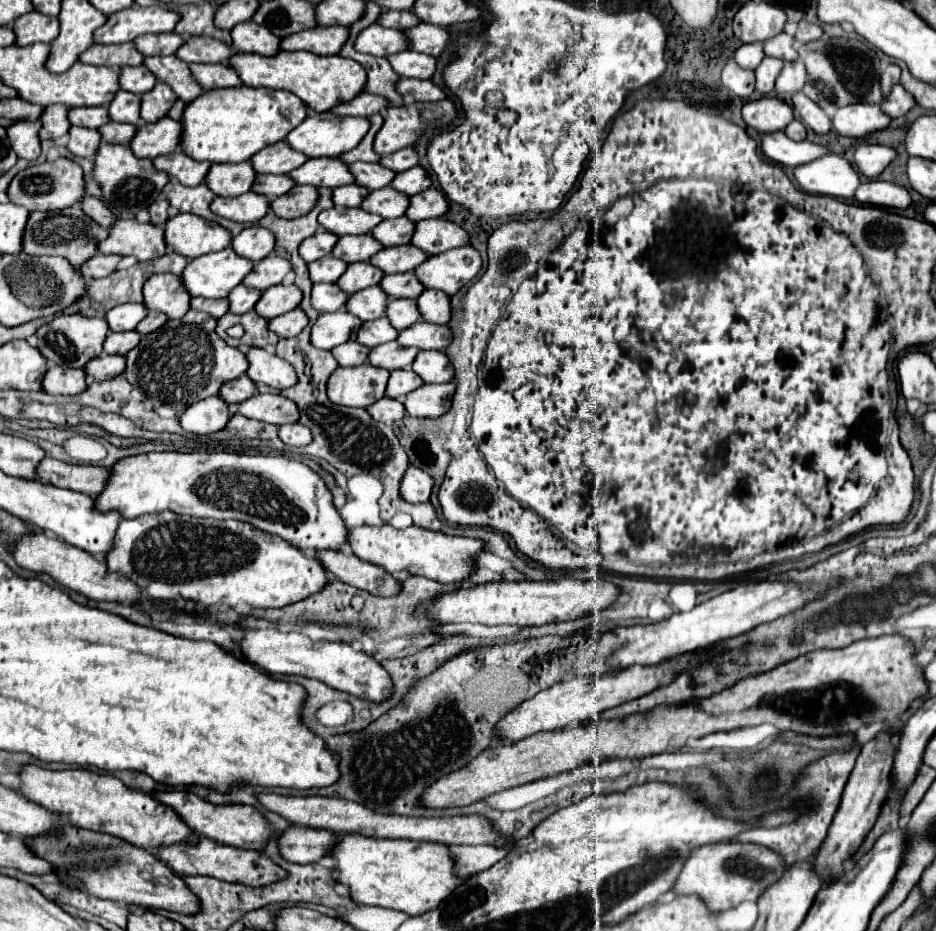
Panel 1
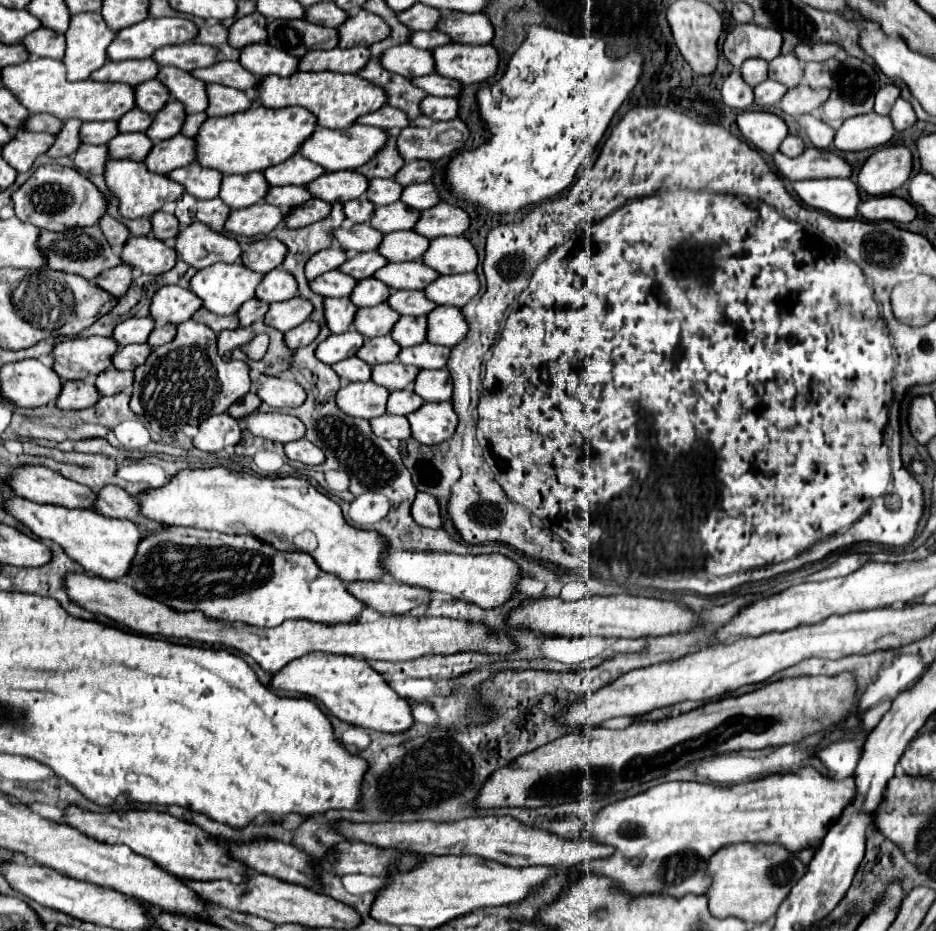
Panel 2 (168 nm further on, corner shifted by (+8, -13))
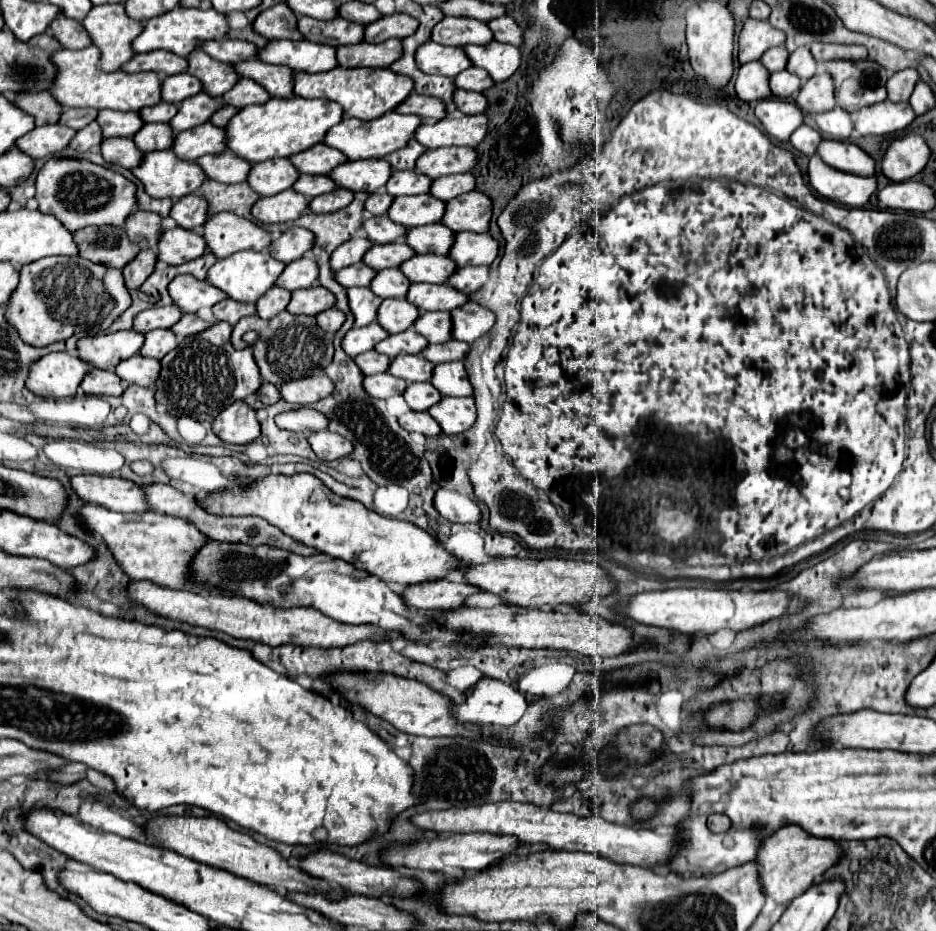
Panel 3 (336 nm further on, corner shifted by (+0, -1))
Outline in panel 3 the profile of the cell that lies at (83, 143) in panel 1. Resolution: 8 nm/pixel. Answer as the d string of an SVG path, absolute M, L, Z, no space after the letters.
M105 138L101 142L101 156L105 162L133 168L143 158L143 152L139 152L131 138Z

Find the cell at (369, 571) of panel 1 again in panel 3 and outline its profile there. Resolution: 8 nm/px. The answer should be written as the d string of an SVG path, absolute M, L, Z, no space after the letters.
M447 578L423 584L411 584L403 590L401 598L409 608L417 608L421 612L435 612L435 610L455 610L463 604L463 600L479 592L479 588L465 584L465 582L451 582Z

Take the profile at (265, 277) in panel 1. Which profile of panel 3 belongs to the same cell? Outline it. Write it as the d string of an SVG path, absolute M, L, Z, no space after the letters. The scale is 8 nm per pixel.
M305 254L299 260L293 260L285 266L285 270L279 274L275 286L287 288L287 290L299 290L299 288L311 288L317 282L317 266L315 260Z

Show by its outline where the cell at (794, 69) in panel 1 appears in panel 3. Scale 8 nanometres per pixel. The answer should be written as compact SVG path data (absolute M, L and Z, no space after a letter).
M823 72L823 74L815 74L813 78L809 78L801 86L801 90L795 98L795 104L809 114L831 110L835 106L831 76L827 72Z

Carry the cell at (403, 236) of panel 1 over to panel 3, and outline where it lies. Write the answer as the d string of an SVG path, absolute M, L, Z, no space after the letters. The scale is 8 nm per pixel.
M427 224L427 226L413 226L407 228L405 242L417 254L447 254L453 244L453 232L443 228L443 224Z

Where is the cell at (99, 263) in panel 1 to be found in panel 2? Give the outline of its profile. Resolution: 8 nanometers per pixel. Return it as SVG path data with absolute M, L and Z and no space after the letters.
M127 264L109 268L109 270L105 270L103 274L99 274L99 278L97 278L97 286L99 286L99 288L105 288L105 290L107 290L109 294L113 294L115 298L125 296L127 288L129 288L131 282L133 282L131 270L133 270L133 268L127 266Z

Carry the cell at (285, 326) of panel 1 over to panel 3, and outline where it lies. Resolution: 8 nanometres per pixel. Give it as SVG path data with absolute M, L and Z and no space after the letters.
M333 306L333 308L327 308L327 310L319 312L319 314L315 316L315 320L317 320L317 326L323 328L325 332L337 332L339 326L343 324L343 320L345 320L345 314L339 312L339 310Z

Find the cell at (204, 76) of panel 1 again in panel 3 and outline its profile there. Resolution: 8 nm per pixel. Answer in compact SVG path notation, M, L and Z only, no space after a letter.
M239 78L239 82L223 94L223 102L235 108L245 108L249 104L263 104L267 98L271 98L269 92L263 86L255 84L251 78Z

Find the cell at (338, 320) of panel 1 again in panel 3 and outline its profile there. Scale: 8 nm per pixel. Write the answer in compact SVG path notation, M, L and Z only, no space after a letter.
M371 322L367 326L353 326L341 340L341 346L345 350L347 356L357 356L361 352L367 352L371 350L379 340L383 340L387 336L387 332L377 324L377 322Z

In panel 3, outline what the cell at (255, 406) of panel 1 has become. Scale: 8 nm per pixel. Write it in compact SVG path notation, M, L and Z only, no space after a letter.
M303 406L303 408L297 408L297 410L277 414L275 424L279 428L291 430L291 432L317 432L317 430L327 428L327 418L321 412Z

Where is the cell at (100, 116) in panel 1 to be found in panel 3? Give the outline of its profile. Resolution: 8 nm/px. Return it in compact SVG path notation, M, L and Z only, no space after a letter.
M101 110L97 116L97 122L105 138L113 138L113 136L131 138L135 130L143 126L137 112L119 112L119 110Z

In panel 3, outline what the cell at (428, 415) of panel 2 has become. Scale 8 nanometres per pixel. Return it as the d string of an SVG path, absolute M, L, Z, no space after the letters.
M443 396L433 408L427 410L437 424L441 426L443 434L459 434L473 426L477 414L475 414L475 402L471 396L465 398L451 398Z

